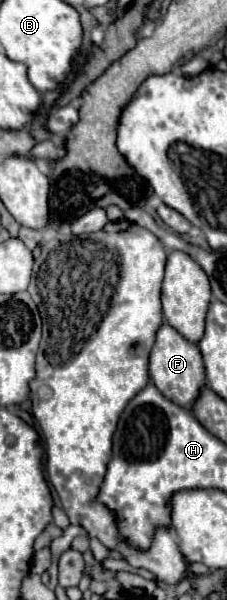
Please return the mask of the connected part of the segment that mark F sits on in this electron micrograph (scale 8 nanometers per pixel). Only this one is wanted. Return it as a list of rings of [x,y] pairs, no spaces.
[[[162,323],[158,333],[156,333],[156,341],[154,341],[154,347],[150,351],[148,369],[150,369],[152,383],[162,391],[162,395],[166,395],[170,401],[174,401],[186,409],[192,407],[200,387],[206,383],[204,363],[202,363],[202,355],[198,351],[198,347],[194,343],[190,343],[188,339],[184,339],[168,323]]]

